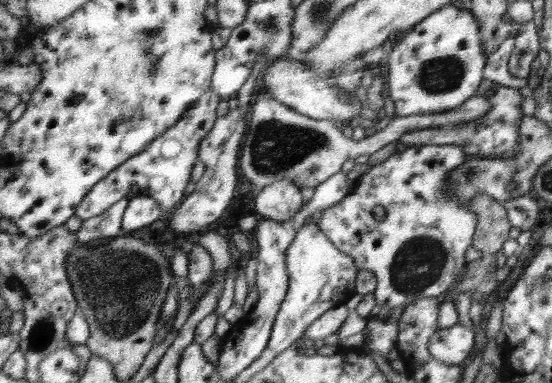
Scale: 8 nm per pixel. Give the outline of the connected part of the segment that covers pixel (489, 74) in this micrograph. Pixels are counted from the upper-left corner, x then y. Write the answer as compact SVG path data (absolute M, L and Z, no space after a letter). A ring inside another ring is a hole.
M508 37L491 53L491 60L487 56L487 63L483 68L483 79L493 81L493 83L500 84L505 87L513 87L513 89L520 89L528 86L528 79L526 77L513 77L508 70L509 56L513 51L515 45L515 38Z

